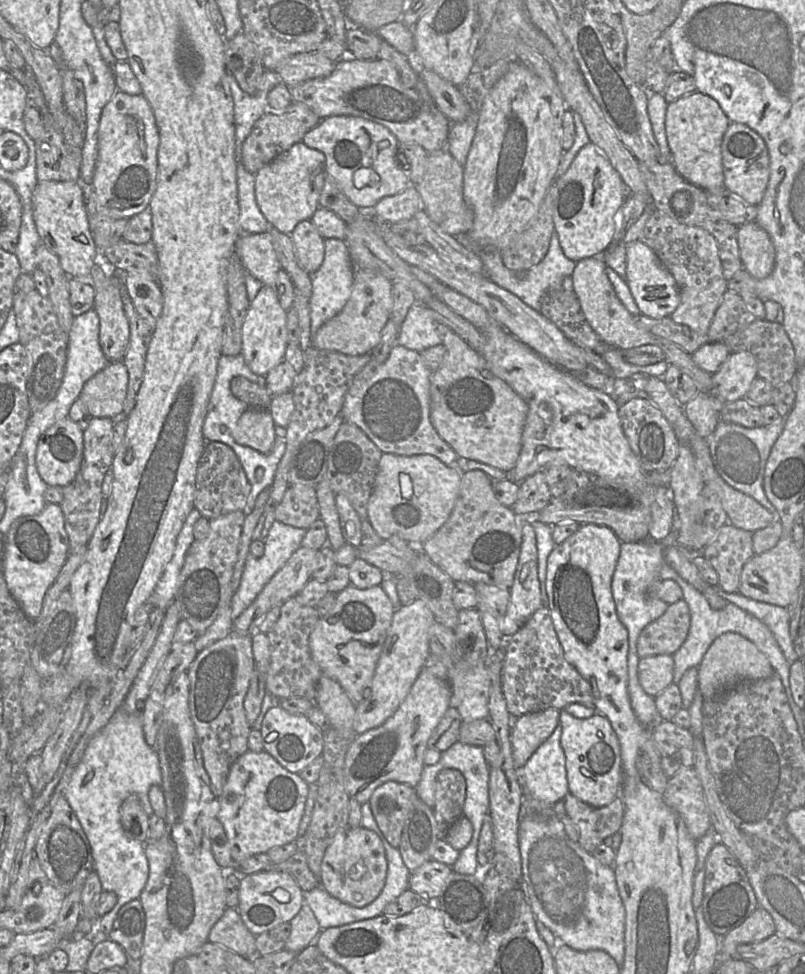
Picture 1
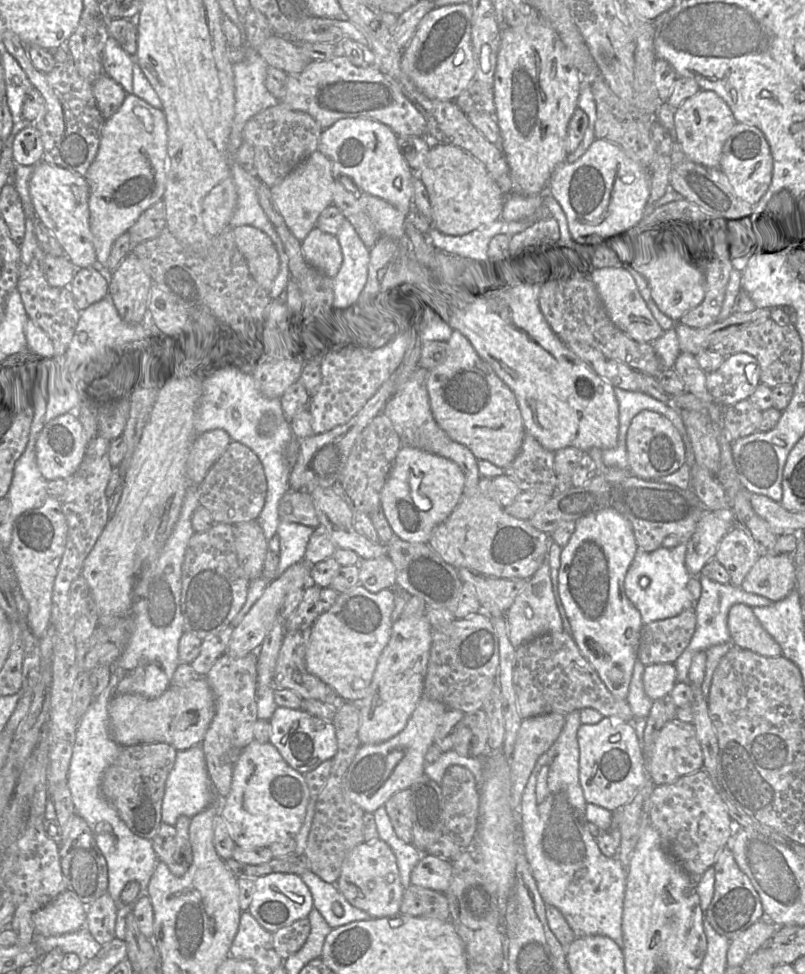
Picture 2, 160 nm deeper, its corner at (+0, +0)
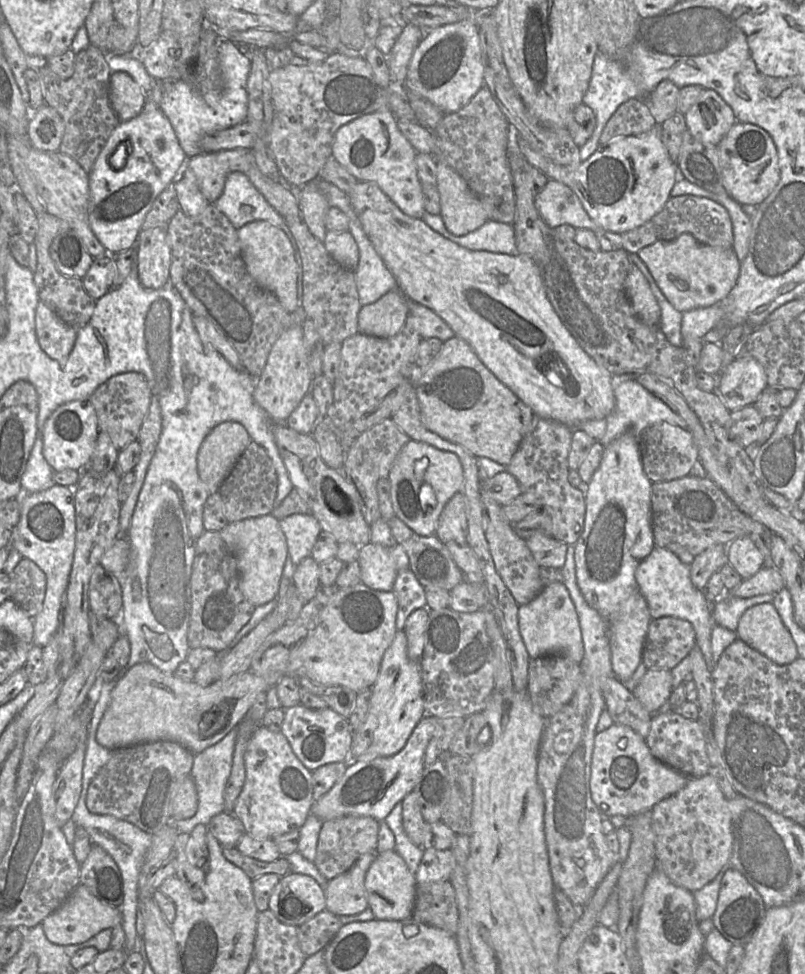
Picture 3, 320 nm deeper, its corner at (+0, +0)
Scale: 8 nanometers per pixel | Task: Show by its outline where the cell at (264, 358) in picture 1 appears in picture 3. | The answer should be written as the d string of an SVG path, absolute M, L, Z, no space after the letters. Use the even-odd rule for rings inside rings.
M291 325L272 346L260 377L255 379L253 399L267 412L273 422L286 423L302 398L310 393L311 384L312 372L307 360L302 326Z

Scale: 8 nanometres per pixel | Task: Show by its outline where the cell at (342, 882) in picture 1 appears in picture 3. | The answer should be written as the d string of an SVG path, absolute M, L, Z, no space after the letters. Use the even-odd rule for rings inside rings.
M394 850L377 853L365 876L368 908L377 920L406 920L413 914L417 882L405 861Z

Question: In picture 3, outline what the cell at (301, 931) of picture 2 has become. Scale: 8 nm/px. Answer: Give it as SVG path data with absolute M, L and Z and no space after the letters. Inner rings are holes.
M326 910L298 927L298 940L302 952L311 956L325 950L344 924L340 918Z

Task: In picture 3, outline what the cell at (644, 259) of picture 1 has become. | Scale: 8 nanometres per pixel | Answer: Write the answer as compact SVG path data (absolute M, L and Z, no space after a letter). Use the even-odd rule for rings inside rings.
M683 233L671 241L657 241L637 252L657 286L680 312L709 307L725 298L735 286L740 262L732 248L699 243L691 234Z

